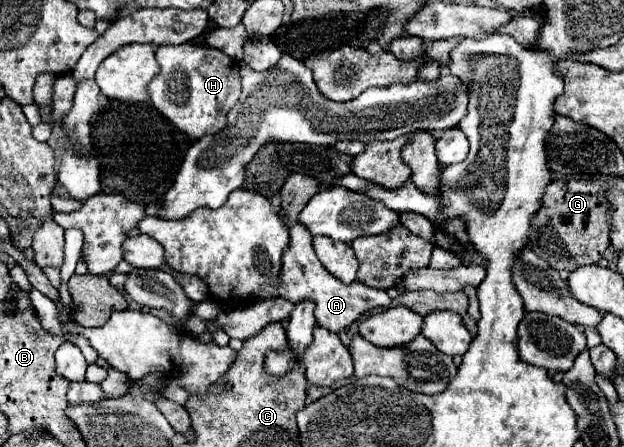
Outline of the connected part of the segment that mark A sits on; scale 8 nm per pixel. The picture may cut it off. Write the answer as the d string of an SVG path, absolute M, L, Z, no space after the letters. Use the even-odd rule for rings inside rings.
M280 211L282 221L288 227L290 233L290 243L282 255L282 271L280 271L280 283L276 283L276 291L272 291L272 287L264 287L264 291L256 291L256 295L250 301L260 301L260 299L272 299L274 295L280 295L282 299L288 299L292 303L304 301L304 299L312 299L316 303L316 321L322 327L328 327L334 333L340 333L342 329L346 329L352 321L356 321L362 313L374 309L374 307L388 307L390 305L390 297L386 295L386 291L380 289L372 289L360 281L354 281L350 285L342 283L340 279L334 279L318 261L314 247L312 247L312 235L308 235L308 229L302 223L288 223L286 215Z

